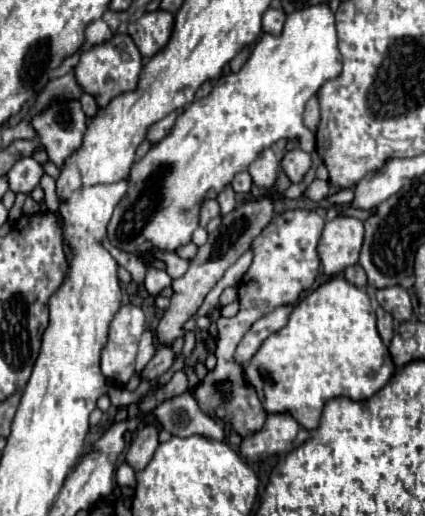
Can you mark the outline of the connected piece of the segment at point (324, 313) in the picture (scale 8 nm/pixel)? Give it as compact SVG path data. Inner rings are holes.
M334 275L330 281L322 283L318 289L298 301L286 327L272 333L262 343L258 353L246 365L244 373L256 393L264 393L262 407L266 413L288 413L302 427L316 429L326 401L334 397L348 397L352 401L372 397L392 377L394 363L390 359L388 347L382 343L376 331L376 315L372 311L368 293L346 281L342 275Z

